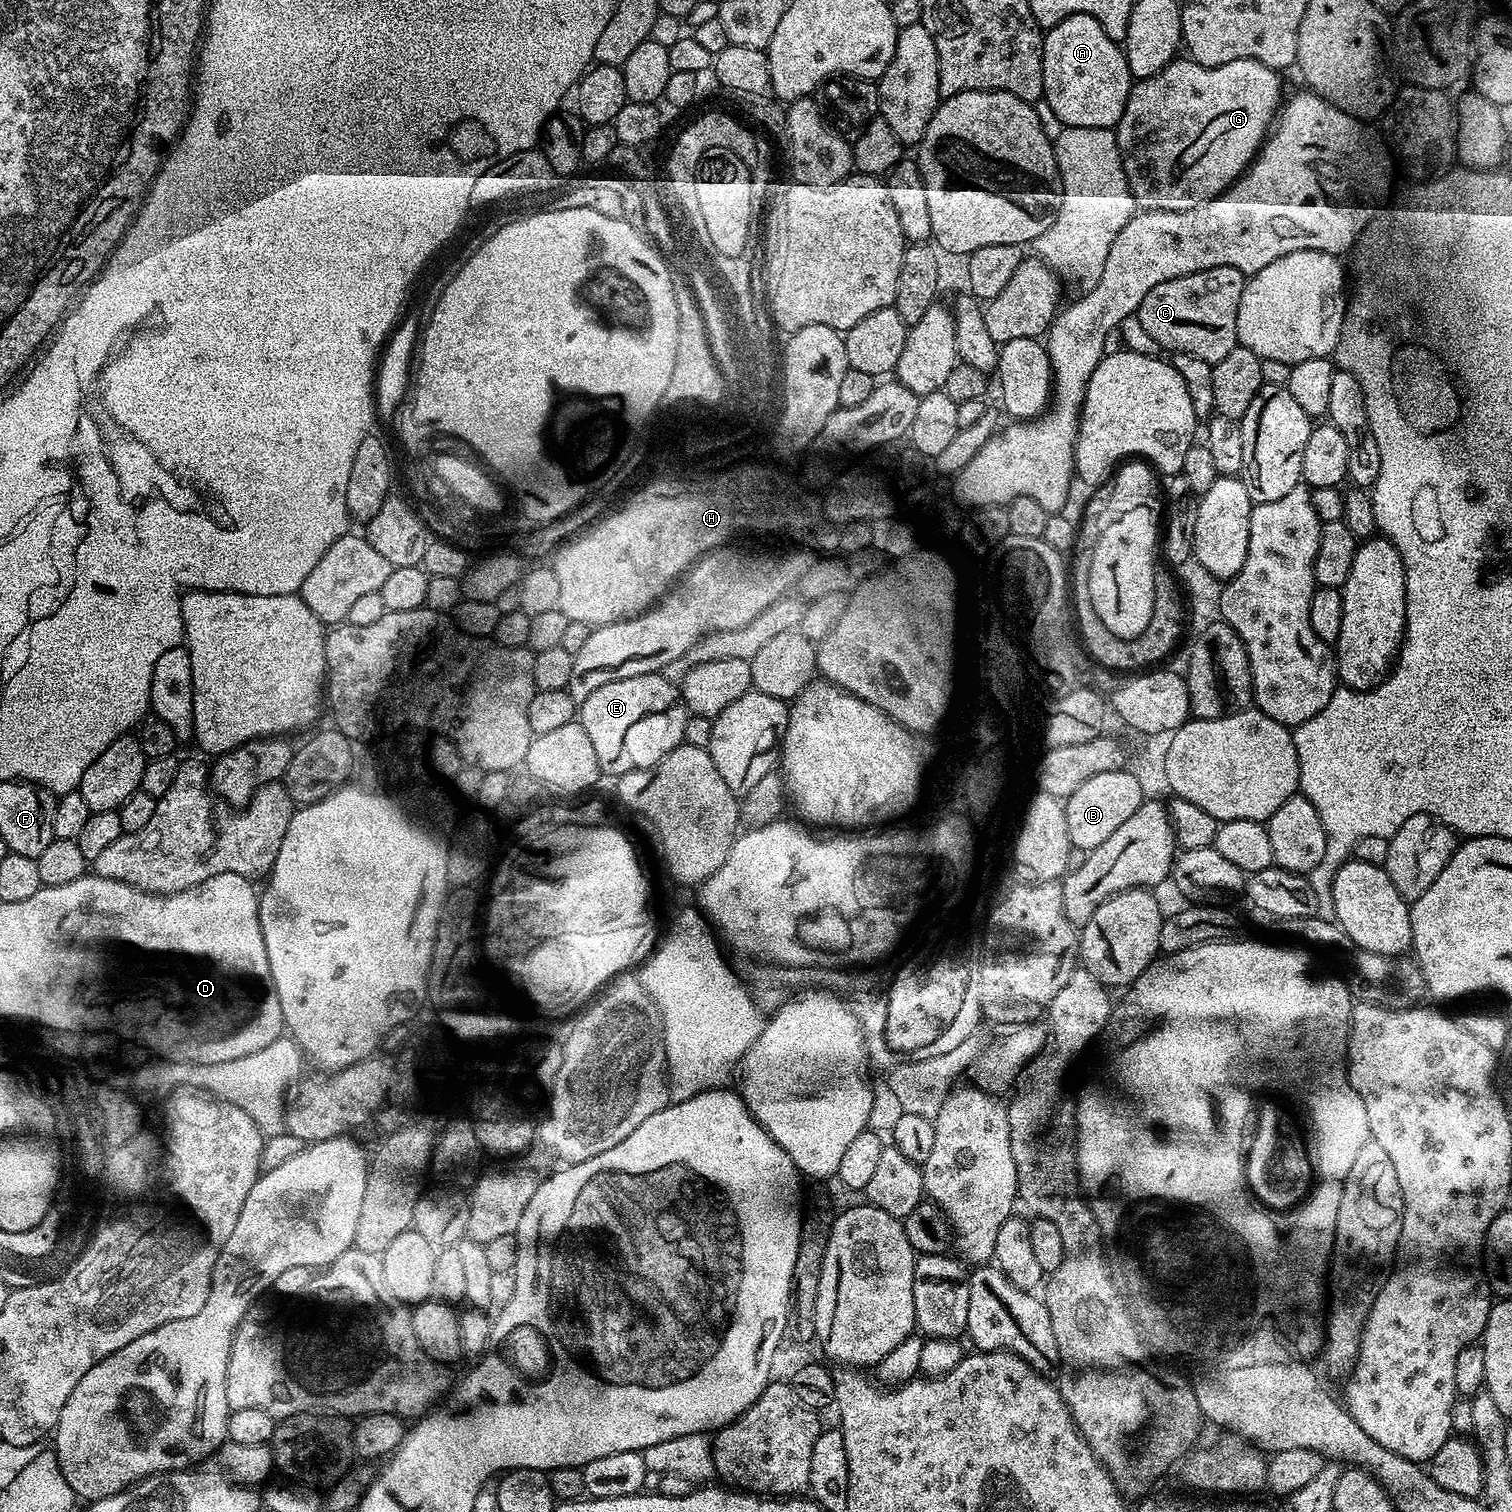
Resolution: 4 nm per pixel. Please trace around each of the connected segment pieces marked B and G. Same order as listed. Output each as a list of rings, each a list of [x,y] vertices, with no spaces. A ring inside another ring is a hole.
[[[1121,770],[1098,774],[1098,778],[1090,778],[1082,790],[1067,797],[1067,818],[1070,826],[1073,849],[1092,852],[1100,848],[1108,839],[1115,837],[1120,828],[1130,822],[1143,806],[1145,796],[1139,786],[1135,771]],[[1129,771],[1129,772],[1128,772]]]
[[[1174,58],[1161,72],[1131,85],[1125,109],[1114,127],[1128,192],[1136,198],[1137,212],[1181,212],[1219,196],[1256,156],[1282,100],[1281,73],[1262,62],[1235,60],[1207,68],[1190,58],[1180,59]]]

